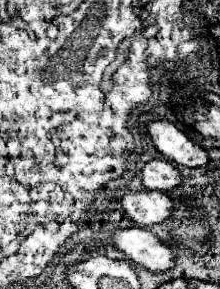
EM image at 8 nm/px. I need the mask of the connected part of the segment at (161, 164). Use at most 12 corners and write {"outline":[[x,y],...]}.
{"outline":[[152,158],[142,168],[148,190],[172,190],[180,172],[170,162]]}

